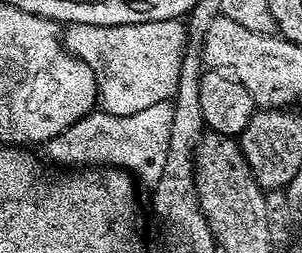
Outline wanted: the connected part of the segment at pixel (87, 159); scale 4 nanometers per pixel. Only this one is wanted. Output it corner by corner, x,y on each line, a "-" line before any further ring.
172,100
154,103
151,107
143,107
135,115
111,115
104,111
89,113
79,123
67,127
60,137
48,142
49,157
65,167
116,167
136,175
146,187
156,185
159,175
163,175
163,163
167,163
167,147
171,143
171,119
173,118

